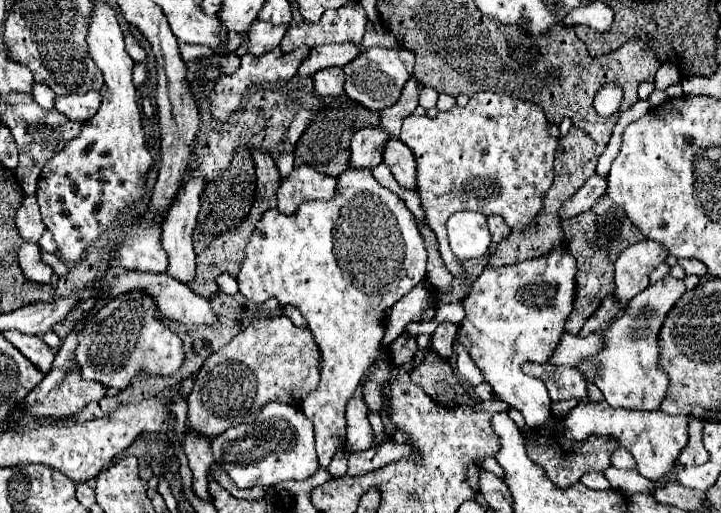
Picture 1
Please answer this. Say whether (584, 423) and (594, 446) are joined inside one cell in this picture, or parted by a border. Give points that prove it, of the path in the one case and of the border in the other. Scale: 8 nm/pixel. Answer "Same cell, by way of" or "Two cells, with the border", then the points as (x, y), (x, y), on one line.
Two cells, with the border (564, 418), (560, 430), (562, 430), (563, 435), (570, 442), (583, 442), (590, 436), (605, 436), (610, 438), (610, 440), (615, 440), (620, 447)

